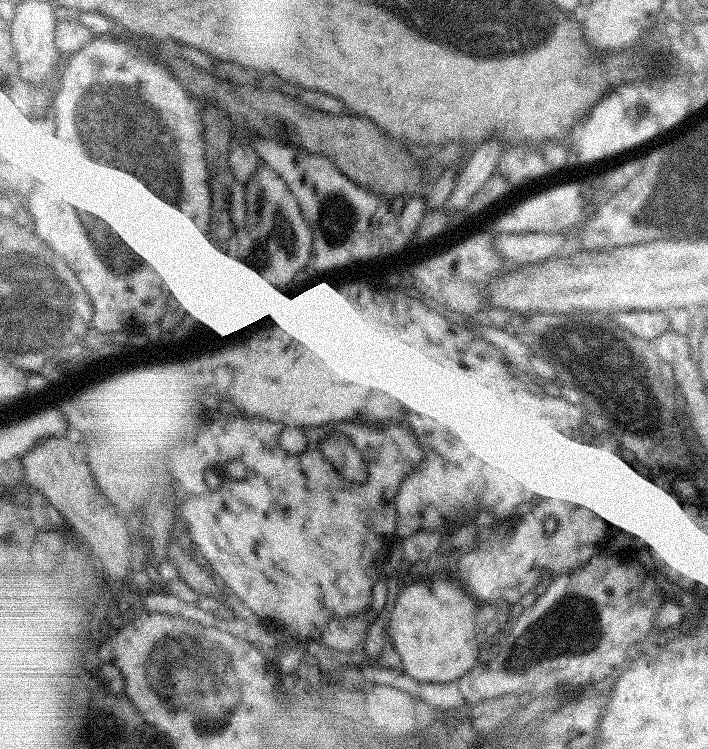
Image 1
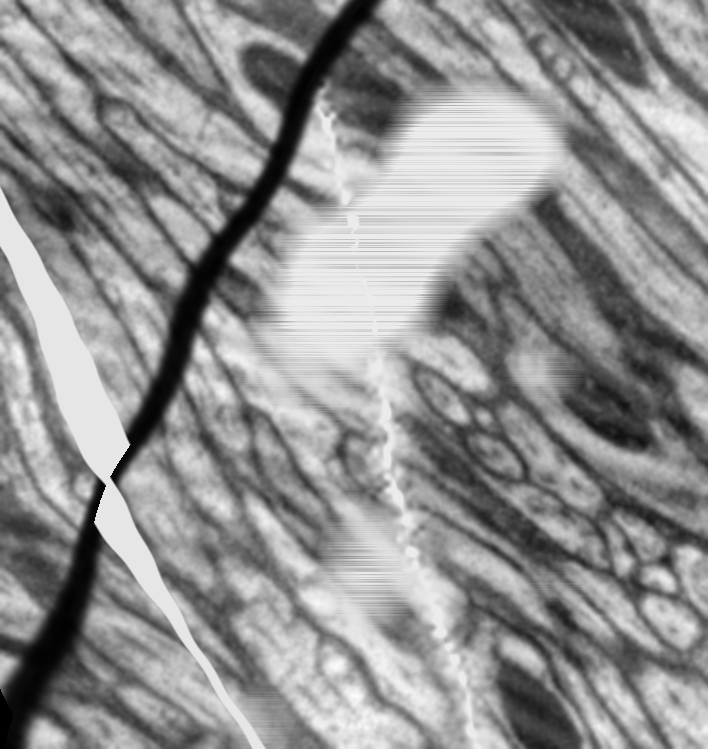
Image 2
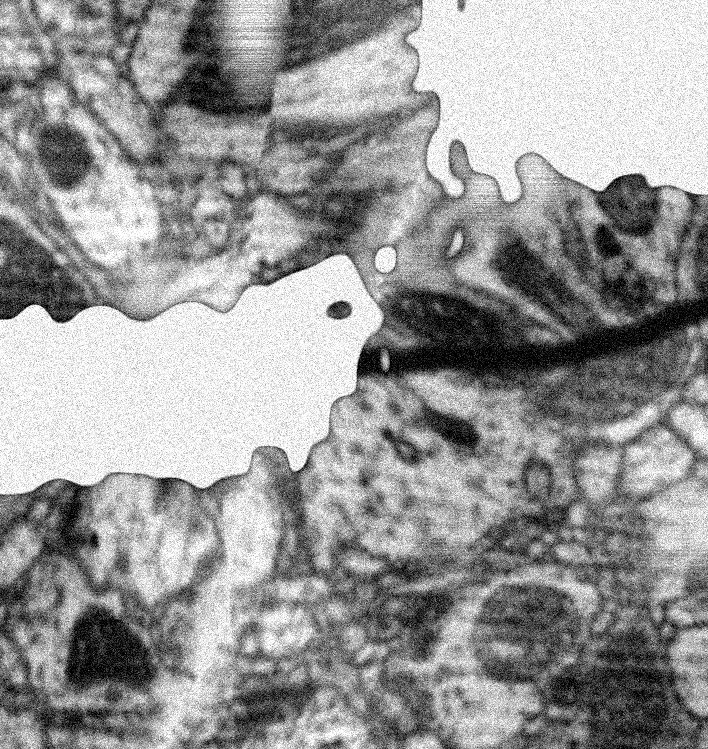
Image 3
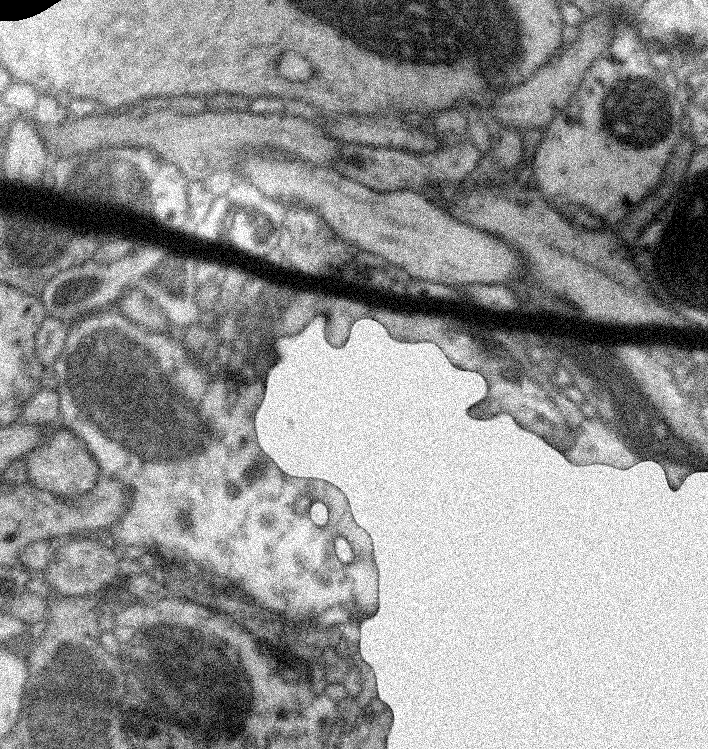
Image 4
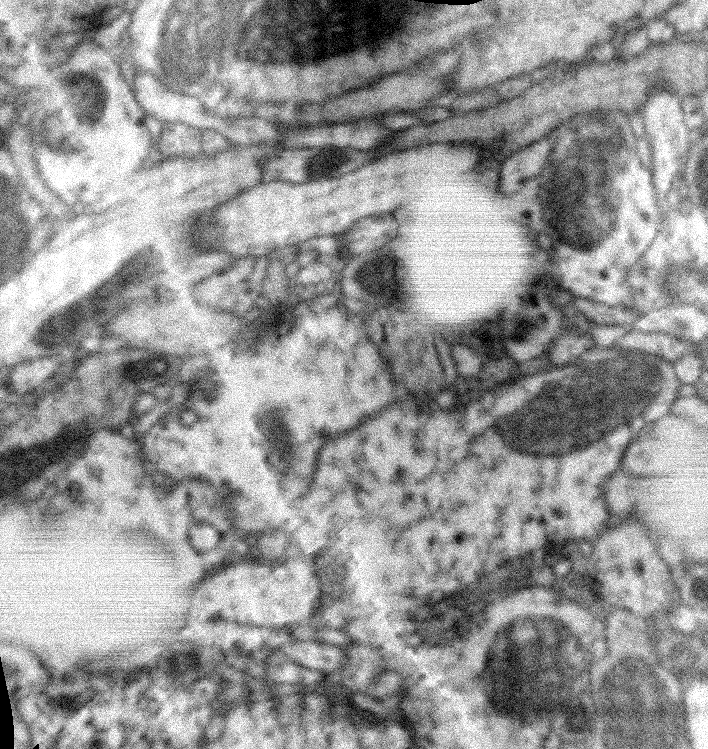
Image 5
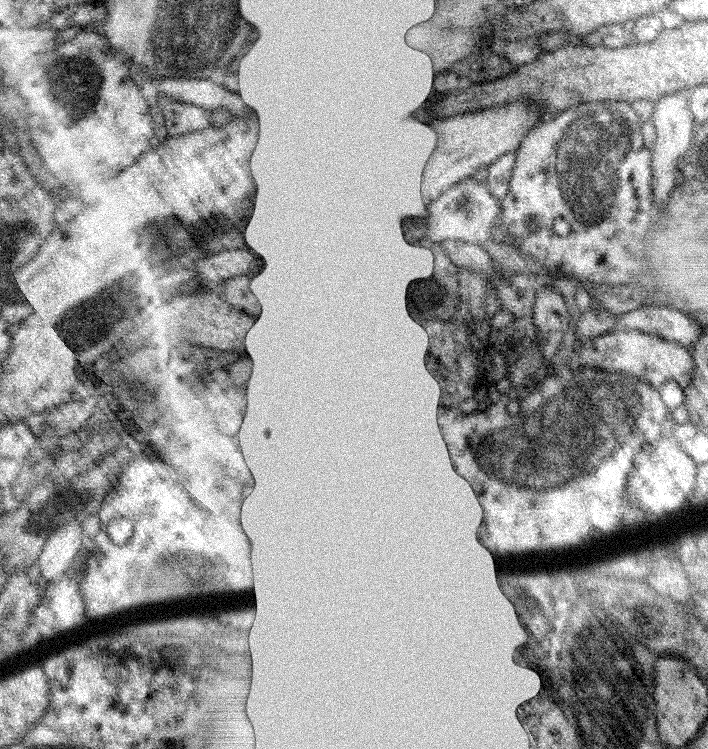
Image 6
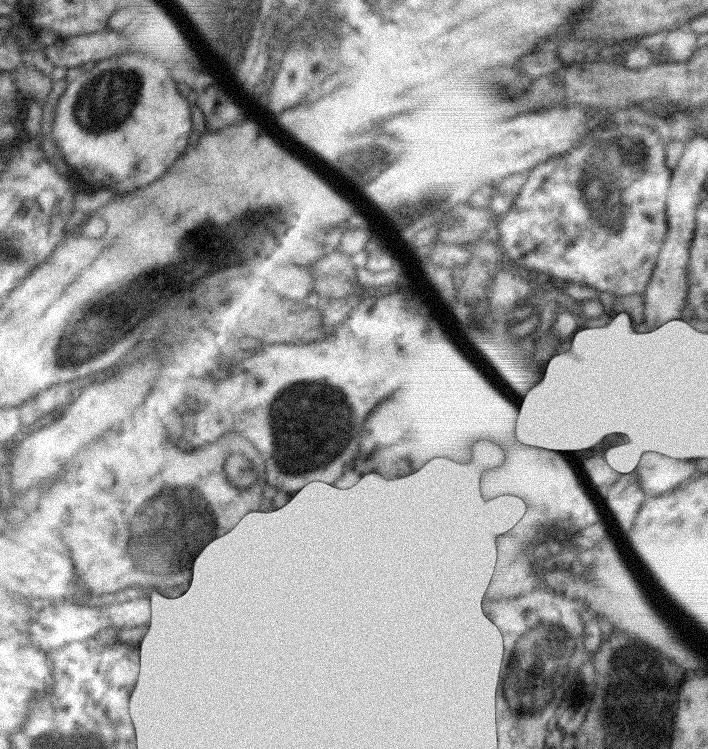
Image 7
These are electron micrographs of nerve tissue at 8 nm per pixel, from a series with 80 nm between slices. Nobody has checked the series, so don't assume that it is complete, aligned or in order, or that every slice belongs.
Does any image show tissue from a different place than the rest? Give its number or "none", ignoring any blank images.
2

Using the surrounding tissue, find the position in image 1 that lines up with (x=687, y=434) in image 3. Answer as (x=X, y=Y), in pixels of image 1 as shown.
(x=20, y=431)

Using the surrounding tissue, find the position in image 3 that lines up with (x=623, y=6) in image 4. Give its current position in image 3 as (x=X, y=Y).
(x=66, y=44)

